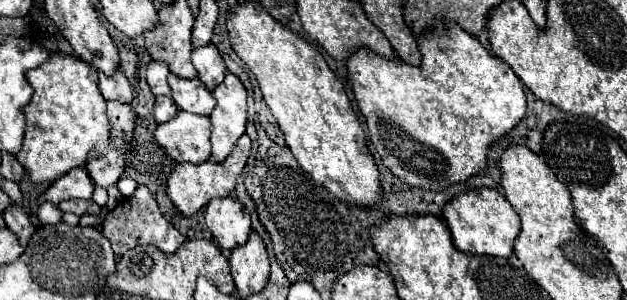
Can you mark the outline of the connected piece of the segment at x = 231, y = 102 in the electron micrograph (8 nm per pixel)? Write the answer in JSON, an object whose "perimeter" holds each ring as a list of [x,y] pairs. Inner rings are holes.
{"perimeter":[[[227,74],[225,80],[211,92],[217,100],[211,112],[211,144],[213,162],[223,162],[235,142],[245,134],[247,124],[247,90],[235,74]]]}

